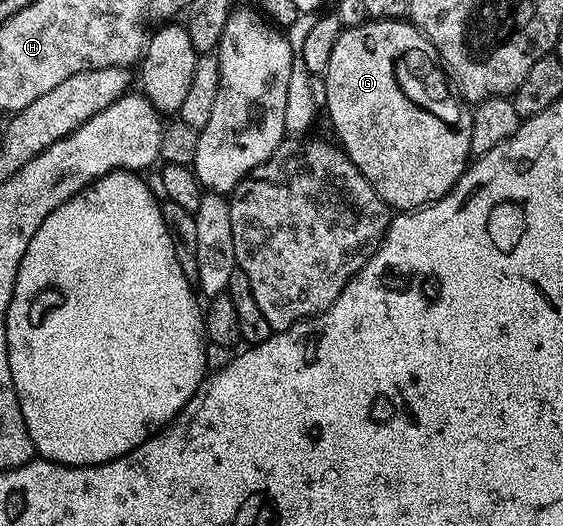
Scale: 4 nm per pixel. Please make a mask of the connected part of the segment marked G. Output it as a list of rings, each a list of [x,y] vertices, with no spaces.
[[[368,20],[363,26],[344,29],[333,44],[333,57],[322,82],[338,145],[392,211],[431,206],[445,197],[467,170],[472,157],[471,110],[453,93],[449,75],[431,41],[410,21]]]

